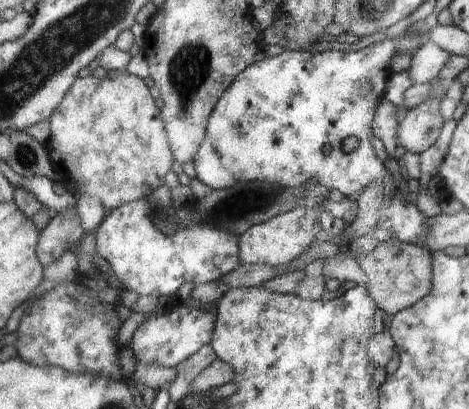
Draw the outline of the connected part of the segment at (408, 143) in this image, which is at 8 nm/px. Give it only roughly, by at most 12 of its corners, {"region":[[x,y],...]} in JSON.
{"region":[[432,98],[403,111],[398,146],[419,155],[443,128]]}

